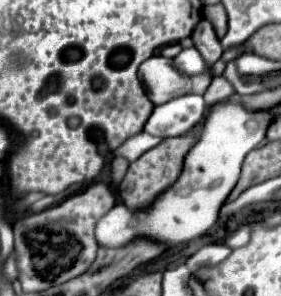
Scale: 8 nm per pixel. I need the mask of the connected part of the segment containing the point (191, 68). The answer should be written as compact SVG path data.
M185 48L181 50L173 60L173 66L183 74L203 74L207 68L207 62L201 58L197 48Z

